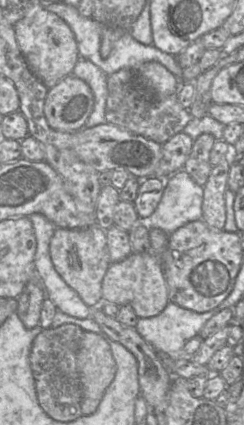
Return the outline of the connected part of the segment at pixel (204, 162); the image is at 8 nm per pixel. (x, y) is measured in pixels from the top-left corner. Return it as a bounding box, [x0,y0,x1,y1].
[183,133,216,186]

